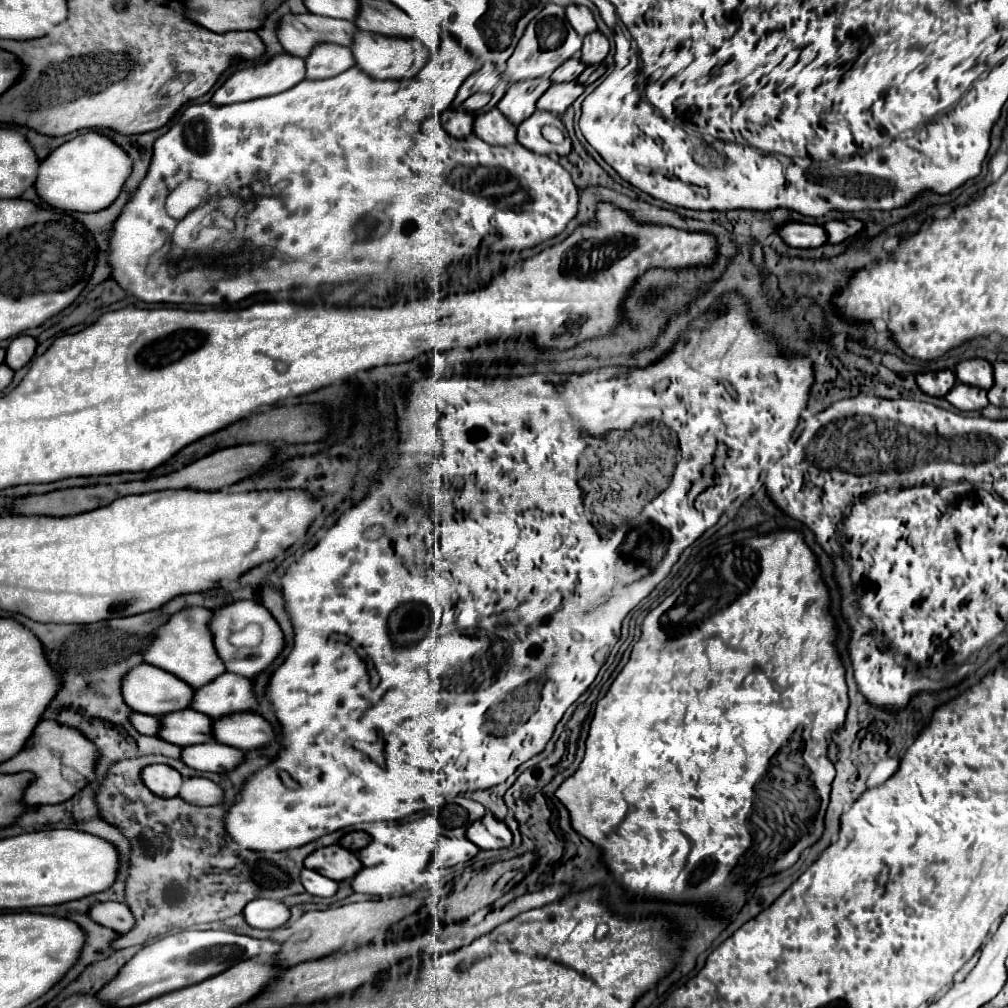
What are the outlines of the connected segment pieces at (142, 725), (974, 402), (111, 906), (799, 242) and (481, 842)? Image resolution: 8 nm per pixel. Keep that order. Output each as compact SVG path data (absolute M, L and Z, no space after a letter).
M133 713L131 715L131 723L133 727L143 733L143 735L159 735L161 729L161 721L155 719L153 715L141 715L141 713Z
M955 383L955 387L945 395L945 399L959 411L981 411L989 405L985 389L963 383Z
M113 901L97 903L89 909L89 915L93 917L93 921L97 921L97 923L101 923L117 933L131 931L131 927L135 923L131 909L125 903L113 903Z
M787 221L781 227L777 227L777 233L791 247L819 247L827 241L825 229L811 223Z
M489 811L483 819L475 821L465 835L479 849L503 849L503 847L509 847L513 839L509 827Z

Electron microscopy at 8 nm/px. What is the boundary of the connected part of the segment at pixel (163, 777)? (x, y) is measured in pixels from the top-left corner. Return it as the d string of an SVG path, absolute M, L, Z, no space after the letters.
M149 765L141 773L145 785L159 797L177 797L183 777L169 765Z

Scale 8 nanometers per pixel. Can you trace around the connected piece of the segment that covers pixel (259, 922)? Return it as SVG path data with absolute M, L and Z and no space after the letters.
M253 899L245 909L243 915L251 927L257 929L277 929L287 923L291 911L283 901L275 899Z

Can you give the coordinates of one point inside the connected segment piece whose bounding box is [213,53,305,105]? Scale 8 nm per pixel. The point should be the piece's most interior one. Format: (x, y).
(281, 73)

